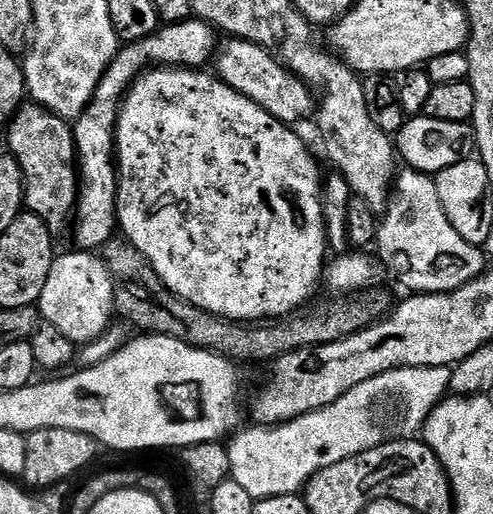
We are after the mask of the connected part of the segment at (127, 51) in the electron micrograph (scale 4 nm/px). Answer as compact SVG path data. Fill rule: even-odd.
M190 18L182 24L166 24L158 27L152 36L125 44L118 51L109 69L103 74L99 86L88 108L77 117L72 125L73 140L77 143L79 165L79 187L75 205L75 228L77 244L81 250L100 250L107 241L114 239L117 223L117 177L119 169L115 163L115 133L119 105L133 81L142 72L154 66L200 69L214 59L219 48L219 36L213 25L203 20ZM114 231L114 232L113 232Z

